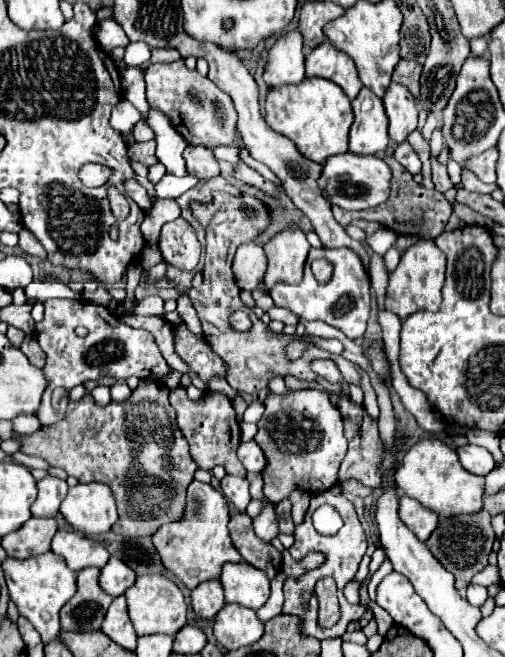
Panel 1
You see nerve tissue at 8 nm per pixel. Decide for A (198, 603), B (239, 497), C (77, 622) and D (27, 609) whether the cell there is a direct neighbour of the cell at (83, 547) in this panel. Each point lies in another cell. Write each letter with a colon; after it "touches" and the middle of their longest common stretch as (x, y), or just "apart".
A: apart
B: apart
C: touches (89, 566)
D: touches (64, 560)

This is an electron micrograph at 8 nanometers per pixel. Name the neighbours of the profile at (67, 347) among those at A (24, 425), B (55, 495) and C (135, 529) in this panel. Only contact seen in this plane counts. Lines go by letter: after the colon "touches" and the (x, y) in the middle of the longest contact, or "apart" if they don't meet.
A: touches (38, 420)
B: apart
C: touches (61, 418)

